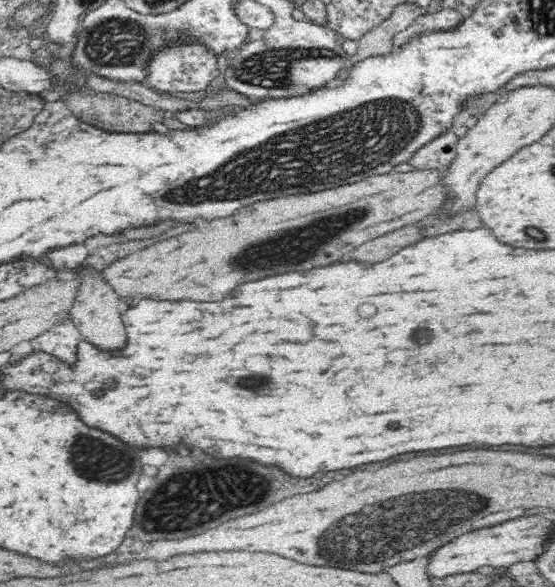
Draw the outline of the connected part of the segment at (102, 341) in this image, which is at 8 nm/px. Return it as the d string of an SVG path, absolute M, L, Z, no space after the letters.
M80 266L74 271L83 271L83 273L77 273L79 279L81 279L81 275L85 275L83 285L79 285L77 291L73 311L70 312L72 322L83 335L83 341L95 345L99 351L111 351L111 353L121 351L127 345L127 333L123 329L123 321L121 321L121 313L119 313L119 297L113 293L109 285L105 285L105 282L101 281L100 277L97 279L95 275L91 275L88 267Z

